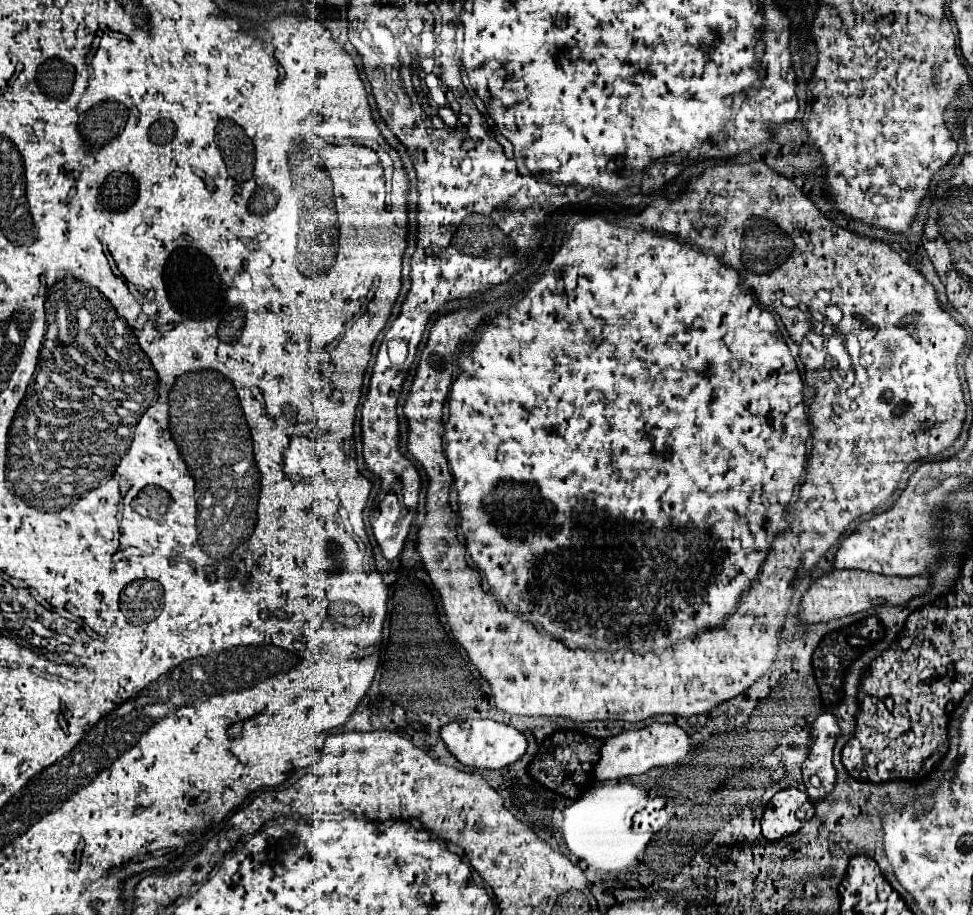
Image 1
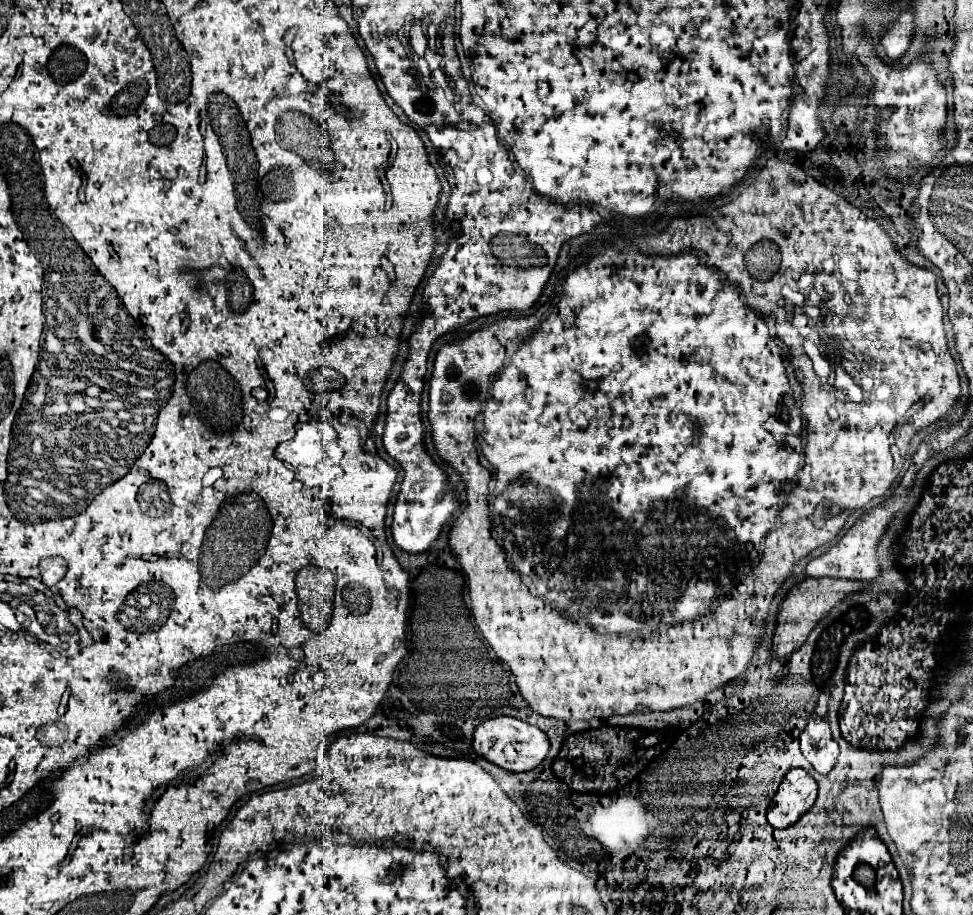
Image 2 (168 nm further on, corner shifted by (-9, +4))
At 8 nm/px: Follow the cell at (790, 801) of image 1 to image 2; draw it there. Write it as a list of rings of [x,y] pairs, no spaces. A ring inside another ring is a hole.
[[[792,769],[782,779],[770,807],[768,823],[774,829],[788,829],[816,803],[816,781],[804,769]]]

